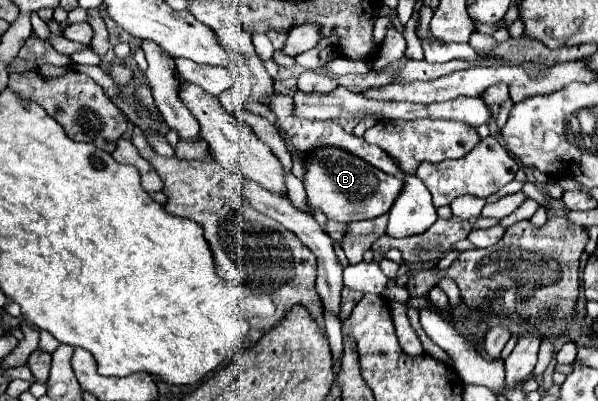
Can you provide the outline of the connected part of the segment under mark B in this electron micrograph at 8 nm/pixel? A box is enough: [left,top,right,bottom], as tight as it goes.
[303,148,401,222]

